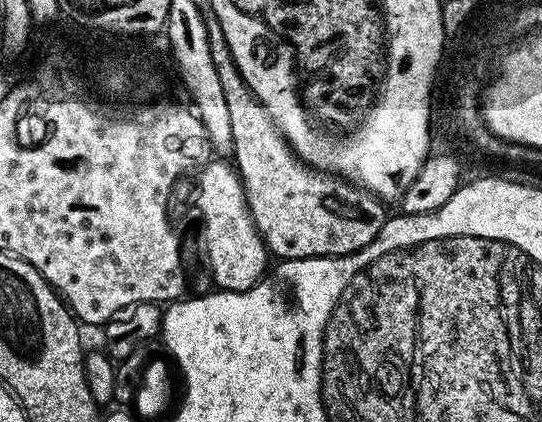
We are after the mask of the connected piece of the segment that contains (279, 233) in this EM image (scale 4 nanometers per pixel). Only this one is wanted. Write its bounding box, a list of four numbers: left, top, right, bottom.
[206,17,388,260]

